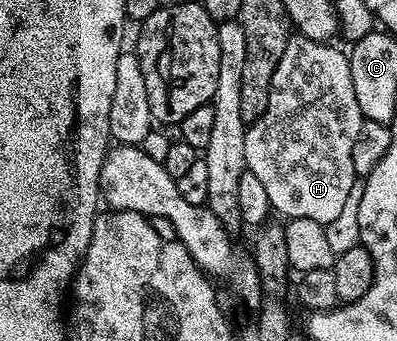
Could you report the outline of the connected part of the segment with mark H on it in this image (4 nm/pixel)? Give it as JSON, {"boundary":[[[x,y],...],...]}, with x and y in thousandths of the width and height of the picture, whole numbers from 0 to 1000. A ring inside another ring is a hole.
{"boundary":[[[741,100],[728,117],[723,144],[713,144],[713,167],[693,202],[695,246],[705,246],[715,258],[738,258],[743,273],[733,282],[756,293],[756,317],[730,328],[728,340],[733,349],[743,349],[748,337],[763,343],[763,337],[783,331],[793,349],[798,396],[829,431],[829,437],[814,431],[814,443],[829,443],[829,460],[834,460],[829,478],[756,478],[751,490],[715,493],[710,513],[718,516],[708,525],[708,619],[728,642],[773,636],[783,648],[804,648],[814,657],[844,648],[844,636],[854,636],[854,625],[864,625],[864,601],[874,601],[874,589],[894,566],[889,534],[902,534],[904,525],[894,507],[894,484],[884,484],[884,437],[894,437],[894,413],[904,402],[904,378],[914,352],[904,296],[894,296],[894,261],[884,249],[879,164],[866,147],[859,152],[854,141],[839,135],[849,132],[796,126],[773,109]]]}

